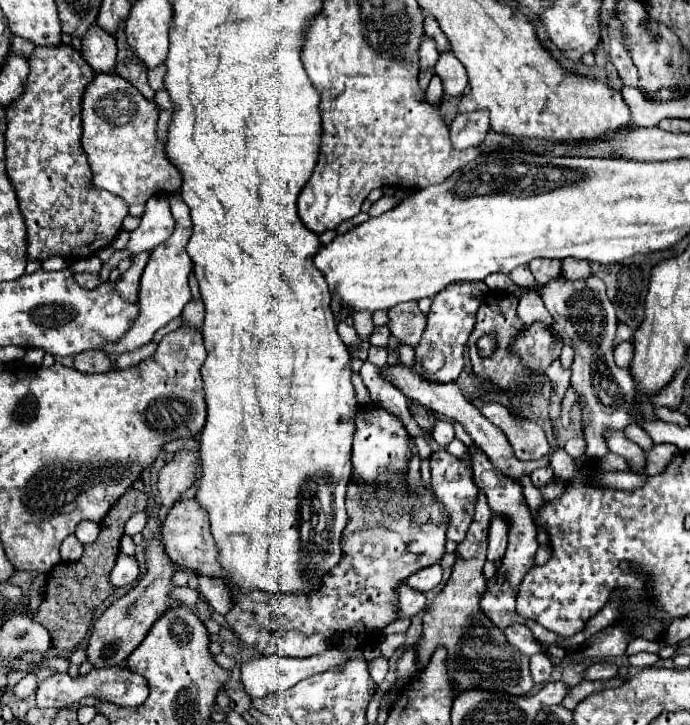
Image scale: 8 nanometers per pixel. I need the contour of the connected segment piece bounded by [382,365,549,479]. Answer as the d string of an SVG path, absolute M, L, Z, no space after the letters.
M386 365L382 367L382 377L386 381L390 381L394 387L398 387L408 399L412 401L418 401L426 407L430 407L434 413L438 415L446 415L458 423L462 423L462 427L468 431L468 435L474 439L476 447L480 447L488 457L490 461L494 463L496 469L500 469L502 473L506 473L508 477L512 479L520 479L520 475L524 473L532 473L534 469L543 467L549 464L549 457L544 456L538 461L518 461L510 449L510 443L506 439L506 435L502 433L502 429L498 429L496 425L492 425L470 401L466 401L466 397L462 395L462 391L458 389L456 383L430 383L430 381L424 381L422 377L418 377L410 367L404 367L404 365Z

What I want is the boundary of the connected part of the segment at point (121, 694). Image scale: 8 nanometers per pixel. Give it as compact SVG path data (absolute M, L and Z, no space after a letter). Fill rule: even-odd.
M126 667L90 669L86 675L76 675L76 677L70 677L68 673L54 673L38 685L36 703L42 707L62 709L62 707L76 705L82 697L88 697L88 695L98 697L98 699L106 699L106 701L110 701L114 705L122 705L122 707L138 707L148 697L148 683L138 673L134 673Z

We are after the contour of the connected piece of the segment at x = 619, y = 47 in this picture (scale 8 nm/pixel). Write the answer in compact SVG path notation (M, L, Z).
M614 15L612 21L610 21L608 33L610 33L610 59L612 59L618 75L622 77L622 81L624 81L626 85L638 87L638 71L636 71L636 65L634 65L634 61L632 61L632 57L630 57L630 51L626 49L624 41L622 41L620 21L618 21L616 15Z

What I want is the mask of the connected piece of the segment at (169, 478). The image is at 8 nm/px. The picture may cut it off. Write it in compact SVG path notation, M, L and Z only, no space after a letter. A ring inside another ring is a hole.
M180 451L174 455L174 461L166 463L158 475L158 491L160 491L160 527L166 519L166 513L172 509L176 501L180 501L182 493L186 493L196 481L198 467L198 451Z

